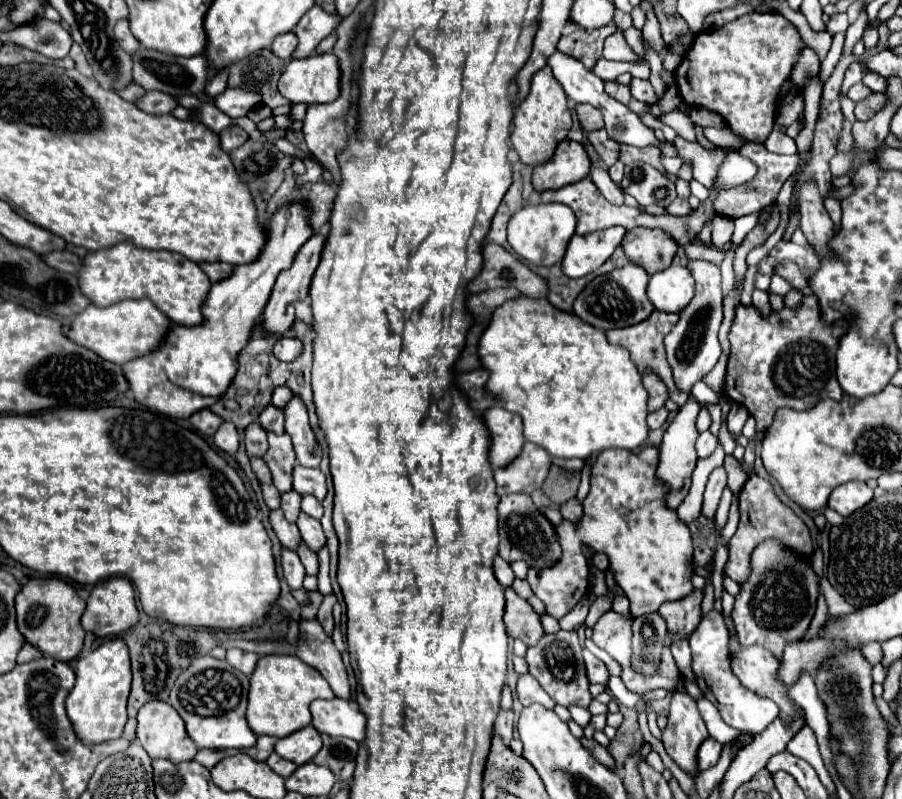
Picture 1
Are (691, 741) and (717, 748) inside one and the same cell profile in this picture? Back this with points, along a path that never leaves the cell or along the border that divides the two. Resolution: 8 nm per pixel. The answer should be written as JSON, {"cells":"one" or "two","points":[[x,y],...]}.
{"cells":"two","points":[[700,770],[697,753],[699,747],[701,747],[702,745],[702,742],[705,742],[706,738],[708,738],[709,736]]}

